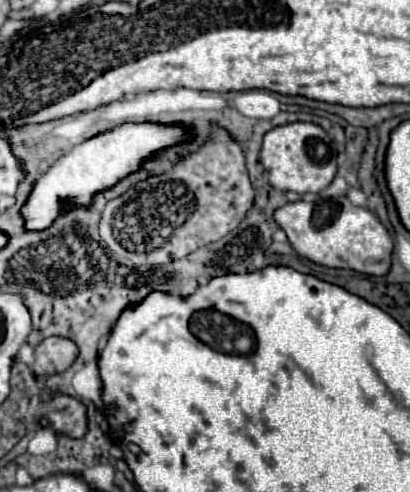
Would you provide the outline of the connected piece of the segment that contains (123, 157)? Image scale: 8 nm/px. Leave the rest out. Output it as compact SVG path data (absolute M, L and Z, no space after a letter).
M126 123L98 137L92 137L80 145L74 145L70 153L62 155L34 185L22 215L26 219L26 229L46 229L62 211L70 207L88 207L92 195L112 187L118 179L126 177L130 171L140 167L142 159L148 159L162 147L170 147L178 141L192 139L192 133L178 125L158 125L158 123Z

